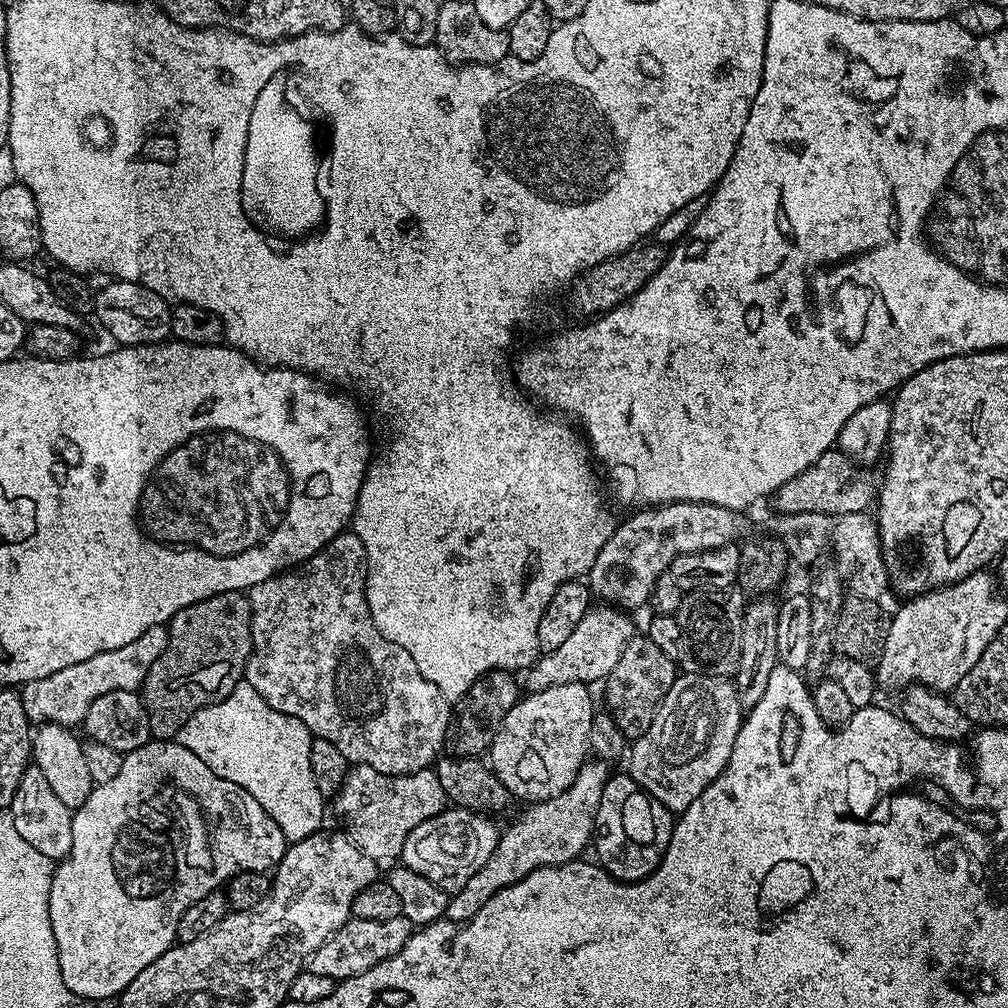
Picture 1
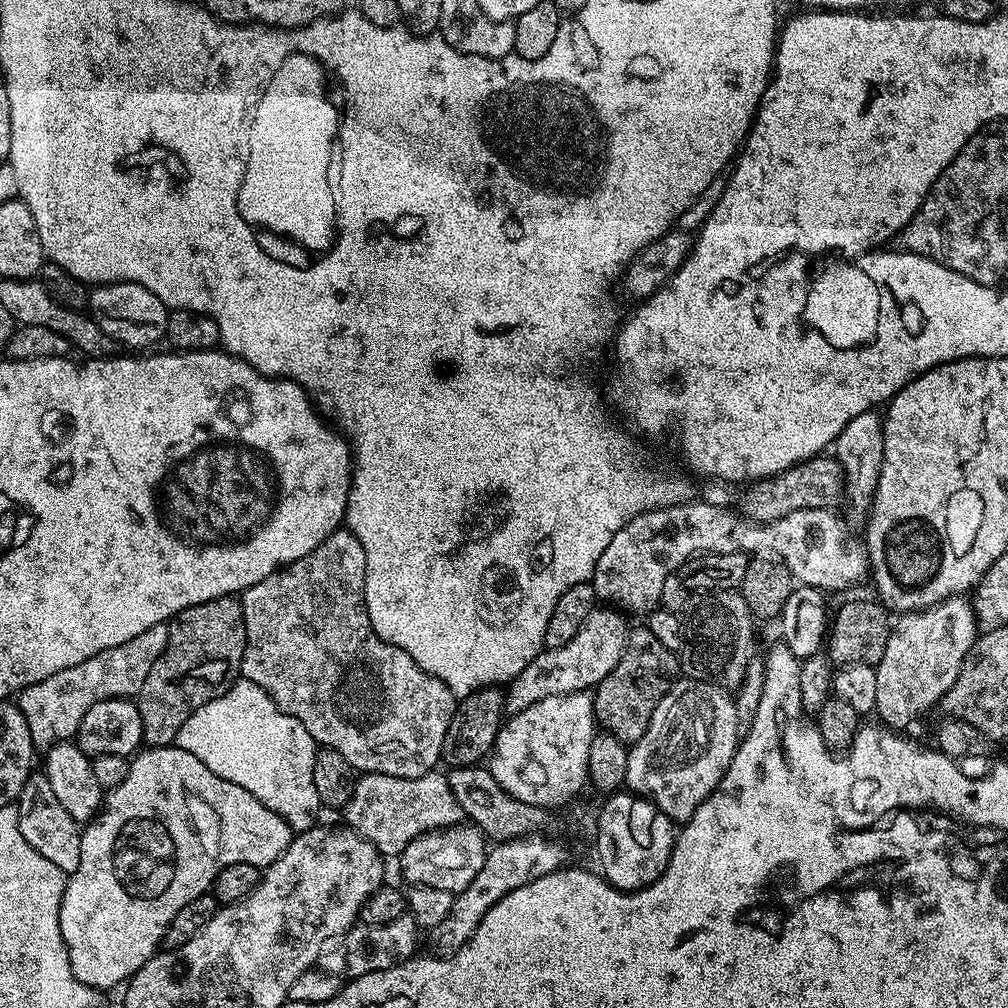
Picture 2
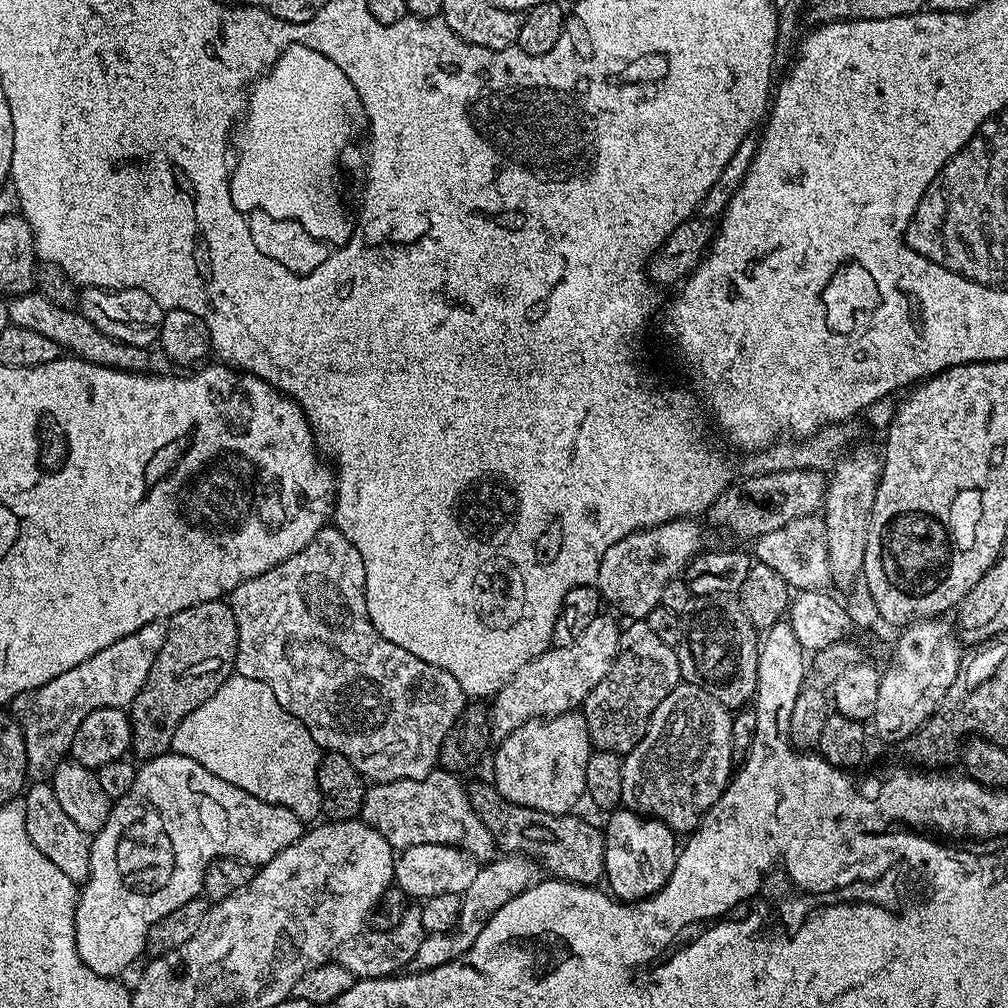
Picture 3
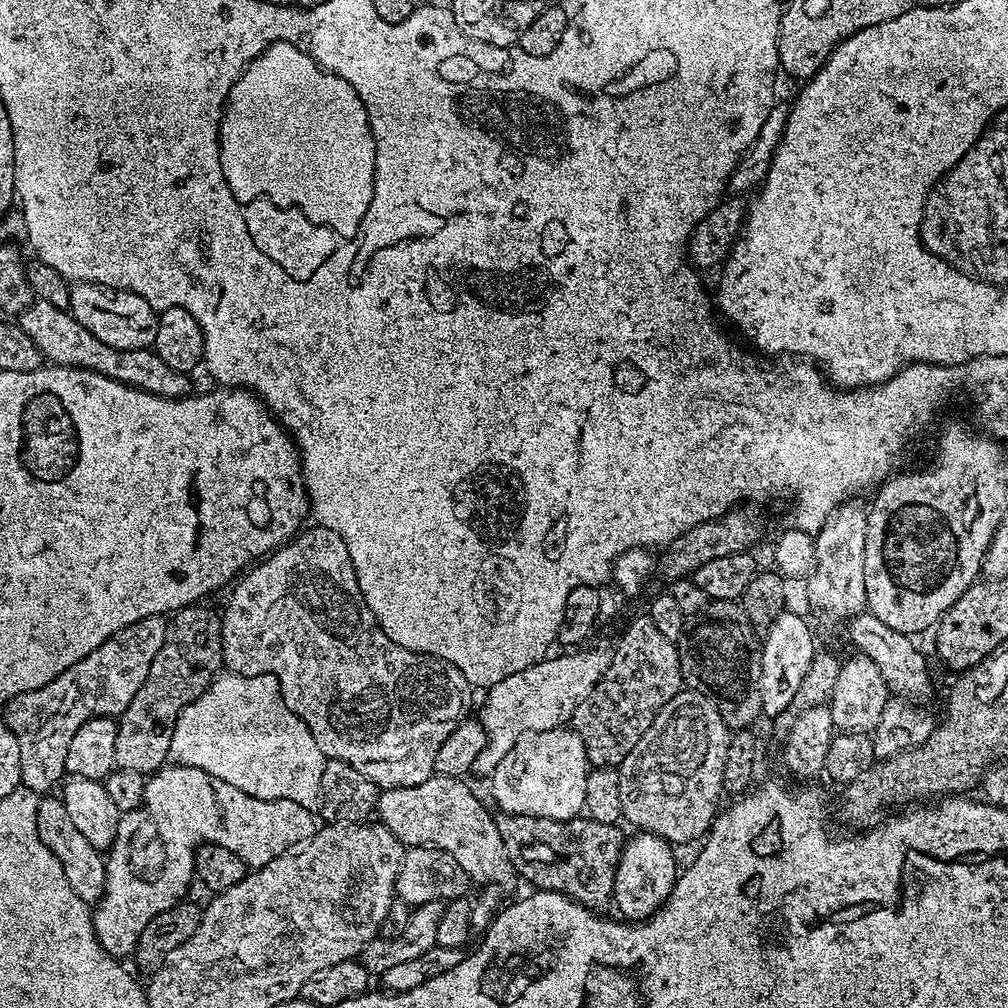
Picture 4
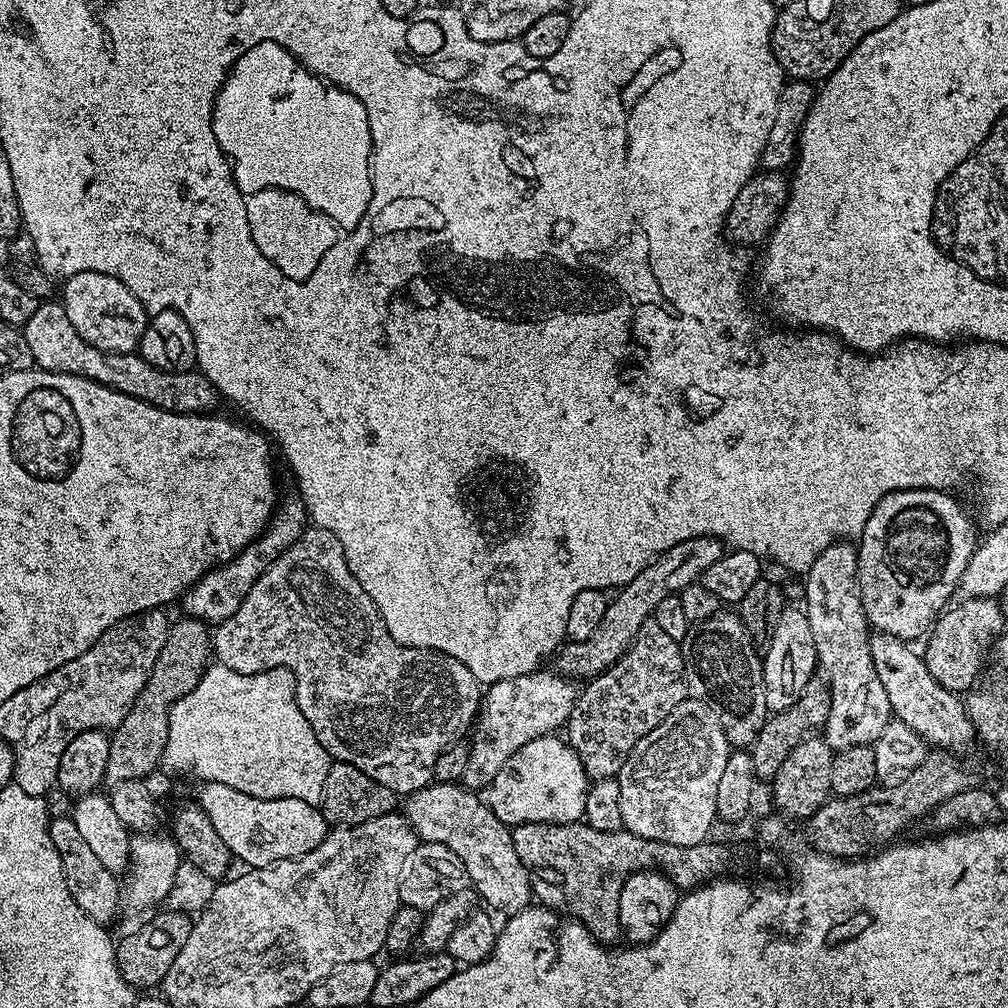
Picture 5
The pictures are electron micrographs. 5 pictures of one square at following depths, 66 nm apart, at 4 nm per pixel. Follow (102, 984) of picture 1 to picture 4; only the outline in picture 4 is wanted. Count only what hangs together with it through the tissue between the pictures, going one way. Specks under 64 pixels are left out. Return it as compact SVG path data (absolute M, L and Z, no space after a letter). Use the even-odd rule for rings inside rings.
M169 763L158 769L147 777L144 801L121 815L114 842L107 849L104 861L106 886L92 912L92 925L98 942L112 956L131 957L142 930L146 930L146 922L150 922L150 918L158 918L162 910L170 910L187 897L184 895L188 887L194 884L196 850L201 844L226 846L226 850L242 858L245 864L258 869L310 839L318 827L315 819L313 809L298 806L298 802L263 800L242 794L238 786L230 786L230 782L222 782L222 778L214 778L214 774L206 774L206 770L198 770L194 766Z

